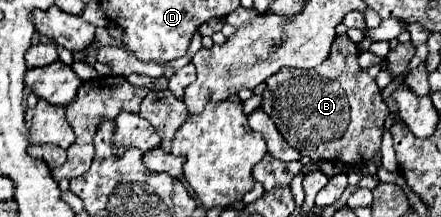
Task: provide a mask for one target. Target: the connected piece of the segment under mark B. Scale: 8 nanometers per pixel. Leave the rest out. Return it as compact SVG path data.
M335 36L331 52L315 68L281 68L267 80L261 108L275 120L287 144L311 160L367 164L381 146L383 122L389 114L381 90L358 65L357 46L347 36Z

